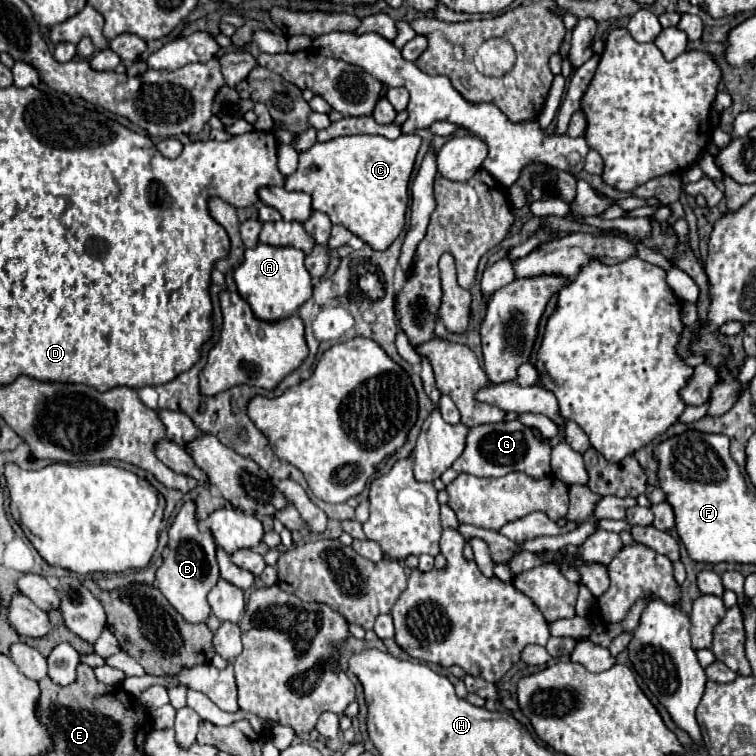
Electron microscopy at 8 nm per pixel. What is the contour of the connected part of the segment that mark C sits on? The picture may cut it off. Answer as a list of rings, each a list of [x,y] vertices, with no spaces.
[[[408,134],[388,140],[384,136],[342,136],[324,144],[314,144],[300,154],[298,170],[286,180],[286,190],[298,190],[312,196],[312,208],[328,214],[332,224],[344,224],[352,234],[364,240],[372,250],[386,250],[402,232],[408,208],[408,182],[420,148],[420,136]]]

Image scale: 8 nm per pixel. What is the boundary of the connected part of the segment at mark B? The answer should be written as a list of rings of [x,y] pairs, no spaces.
[[[186,502],[178,512],[174,524],[170,526],[170,542],[168,554],[162,566],[156,572],[158,590],[166,596],[166,600],[174,606],[174,610],[190,624],[200,624],[210,618],[210,606],[206,602],[208,592],[220,578],[218,564],[216,564],[216,544],[210,532],[202,532],[194,518],[196,506],[194,502]]]

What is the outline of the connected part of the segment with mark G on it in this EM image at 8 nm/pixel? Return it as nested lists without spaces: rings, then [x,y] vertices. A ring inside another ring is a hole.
[[[520,420],[496,422],[496,424],[484,424],[484,426],[470,428],[466,436],[466,448],[460,454],[460,458],[452,464],[452,468],[456,472],[466,472],[474,476],[506,476],[510,472],[526,472],[528,476],[534,476],[536,480],[540,480],[542,476],[550,476],[550,452],[552,452],[552,446],[546,440],[536,438],[532,434],[532,428],[524,426]]]

